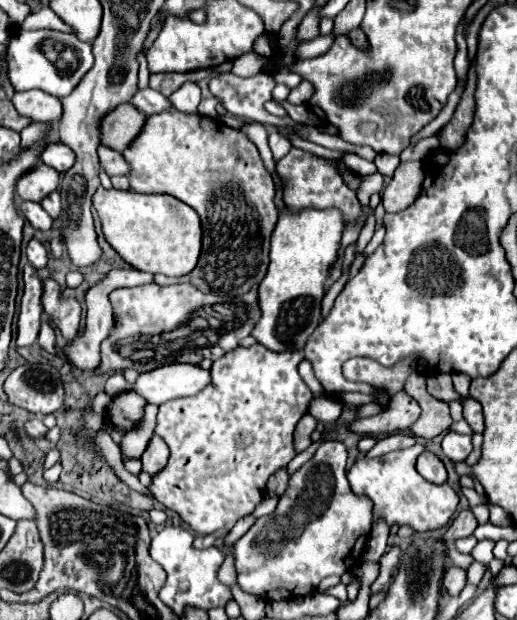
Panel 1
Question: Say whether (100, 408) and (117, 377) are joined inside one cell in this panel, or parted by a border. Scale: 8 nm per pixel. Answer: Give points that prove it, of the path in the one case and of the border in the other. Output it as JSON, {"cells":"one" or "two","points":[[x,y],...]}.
{"cells":"two","points":[[104,388],[107,392],[107,395],[110,395],[110,397],[113,398]]}

